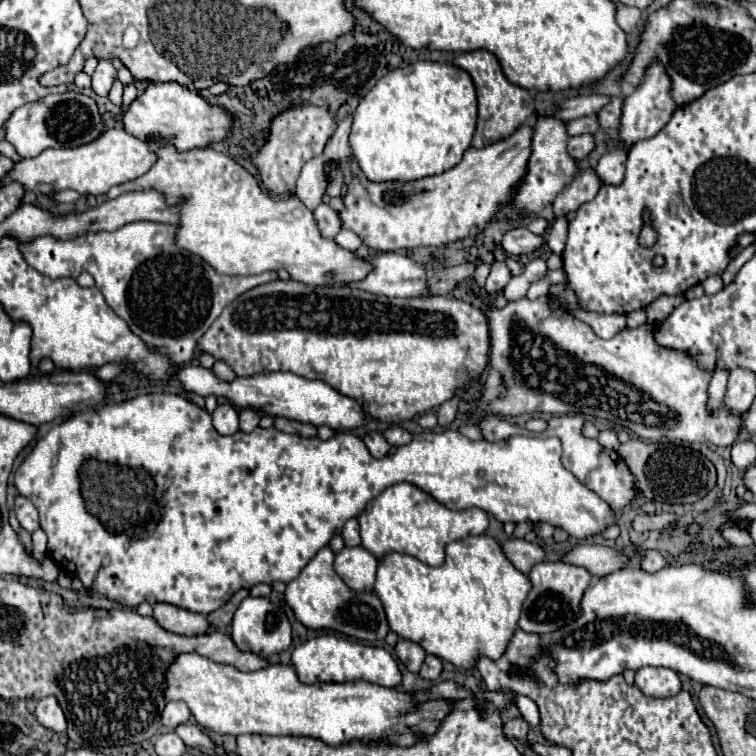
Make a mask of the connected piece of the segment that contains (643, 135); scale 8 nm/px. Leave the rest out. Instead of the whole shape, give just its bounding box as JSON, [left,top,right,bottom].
[620,63,676,149]

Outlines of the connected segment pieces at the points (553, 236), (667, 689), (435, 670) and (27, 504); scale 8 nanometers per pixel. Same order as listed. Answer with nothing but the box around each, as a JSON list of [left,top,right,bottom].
[[546,217,568,255],[636,667,680,697],[420,655,442,681],[14,495,40,533]]

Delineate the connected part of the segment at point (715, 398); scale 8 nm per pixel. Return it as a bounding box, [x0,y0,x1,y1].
[708,369,730,411]

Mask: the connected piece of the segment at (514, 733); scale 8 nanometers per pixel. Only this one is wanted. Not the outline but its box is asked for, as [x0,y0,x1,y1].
[504,717,530,741]

